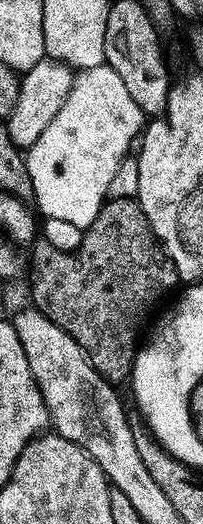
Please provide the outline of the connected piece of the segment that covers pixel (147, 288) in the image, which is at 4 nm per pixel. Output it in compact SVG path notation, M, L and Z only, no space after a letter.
M109 198L101 207L95 221L83 228L83 233L82 241L73 251L63 251L43 241L37 242L31 248L31 306L50 317L50 321L54 321L58 329L65 331L77 343L90 365L94 365L94 369L107 383L127 384L132 377L136 352L142 343L140 330L143 329L148 314L159 305L160 298L178 283L176 266L164 251L160 240L152 231L146 213L142 213L135 198Z

